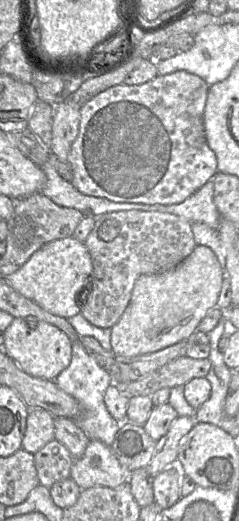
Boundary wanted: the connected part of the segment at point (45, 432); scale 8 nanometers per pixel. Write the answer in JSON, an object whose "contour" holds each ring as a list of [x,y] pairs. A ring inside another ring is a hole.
{"contour":[[[28,408],[21,448],[35,454],[54,439],[54,416],[42,408]]]}

